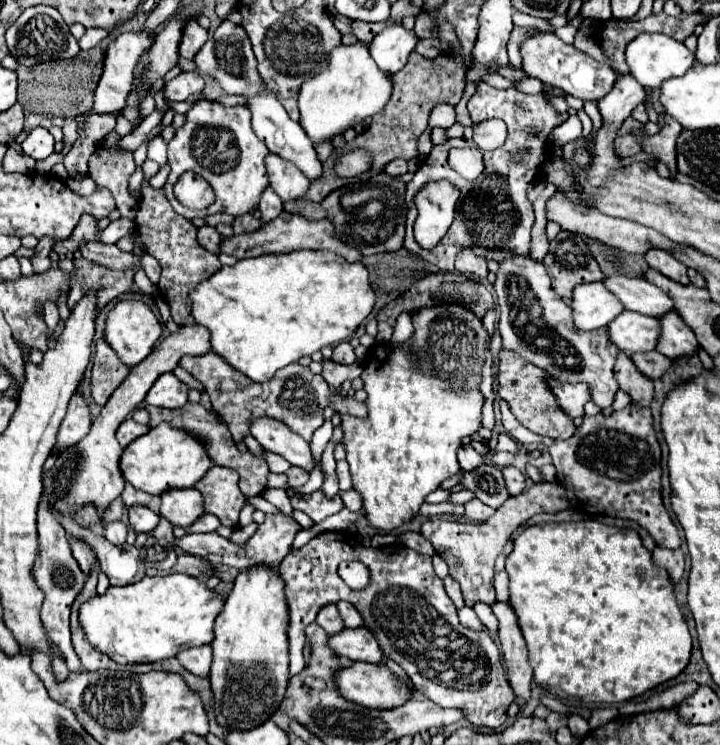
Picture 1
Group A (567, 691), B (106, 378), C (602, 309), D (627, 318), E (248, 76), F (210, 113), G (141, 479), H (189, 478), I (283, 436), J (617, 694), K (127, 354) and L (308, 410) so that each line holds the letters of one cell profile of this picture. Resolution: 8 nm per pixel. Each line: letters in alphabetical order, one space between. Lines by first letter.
A J
B
C
D
E
F
G H
I
K
L

